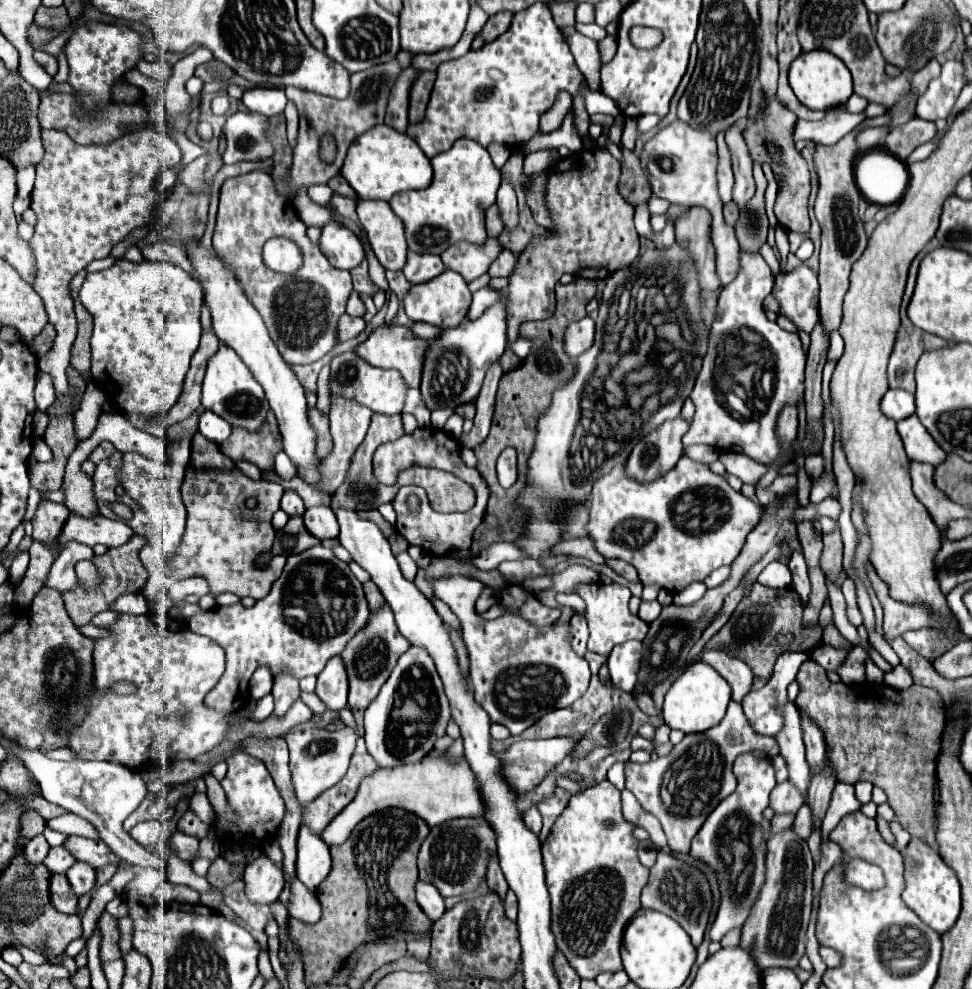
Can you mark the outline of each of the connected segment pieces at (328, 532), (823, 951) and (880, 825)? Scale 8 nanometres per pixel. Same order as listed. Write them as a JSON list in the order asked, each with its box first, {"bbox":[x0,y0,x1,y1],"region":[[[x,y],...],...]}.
[{"bbox":[303,506,339,540],"region":[[[329,506],[307,508],[305,514],[303,514],[303,520],[305,520],[307,530],[319,540],[339,536],[339,524],[337,524],[337,518],[335,518],[335,514]]]},{"bbox":[819,946,841,968],"region":[[[821,946],[821,948],[819,948],[819,954],[821,954],[823,962],[827,964],[827,968],[837,968],[837,966],[841,964],[841,956],[839,956],[839,952],[835,952],[833,948]]]},{"bbox":[875,817,896,846],"region":[[[875,817],[877,828],[884,838],[884,840],[891,846],[895,846],[896,840],[894,835],[892,835],[891,830],[889,828],[889,822],[880,817]]]}]

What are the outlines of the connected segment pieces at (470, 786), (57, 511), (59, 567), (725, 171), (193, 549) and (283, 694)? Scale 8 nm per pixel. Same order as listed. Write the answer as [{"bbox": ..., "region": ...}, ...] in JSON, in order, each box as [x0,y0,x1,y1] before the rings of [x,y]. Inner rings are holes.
[{"bbox":[321,754,485,844],"region":[[[445,754],[441,756],[425,756],[423,760],[399,768],[385,768],[377,770],[375,774],[363,778],[363,784],[359,784],[359,792],[355,794],[355,800],[331,820],[331,824],[321,832],[321,838],[325,844],[343,844],[347,836],[353,832],[353,828],[365,818],[375,812],[383,812],[387,808],[403,808],[427,822],[429,828],[439,826],[453,818],[467,818],[467,816],[483,816],[485,806],[479,798],[479,784],[475,780],[475,774],[467,766],[465,758],[459,762],[447,760]]]},{"bbox":[33,500,69,546],"region":[[[43,500],[37,508],[33,524],[33,540],[43,542],[45,546],[55,546],[59,542],[59,534],[63,530],[63,524],[67,522],[69,512],[63,504],[55,504],[49,500]]]},{"bbox":[43,542,93,590],"region":[[[67,542],[63,552],[55,558],[51,570],[49,570],[49,578],[45,580],[43,586],[53,588],[53,590],[71,590],[75,588],[77,576],[75,576],[75,564],[79,560],[91,560],[93,558],[93,550],[85,544],[79,542]]]},{"bbox":[717,134,733,202],"region":[[[723,134],[717,136],[717,148],[719,148],[719,166],[717,166],[717,180],[719,180],[719,196],[723,202],[731,200],[731,188],[733,188],[733,172],[731,172],[731,152],[725,144]]]},{"bbox":[163,466,287,600],"region":[[[189,466],[185,472],[181,494],[183,494],[183,504],[187,508],[187,528],[185,528],[181,546],[169,558],[167,566],[163,566],[165,576],[169,576],[171,580],[185,580],[185,578],[201,576],[207,580],[207,584],[211,588],[211,596],[217,596],[221,592],[231,592],[231,594],[237,594],[239,598],[251,596],[255,600],[267,596],[267,592],[271,590],[271,584],[281,576],[287,556],[283,556],[283,554],[273,556],[267,562],[267,566],[261,566],[261,568],[257,566],[257,558],[265,552],[271,552],[273,538],[275,538],[275,530],[271,526],[271,516],[279,510],[279,500],[283,496],[283,488],[279,484],[265,482],[265,480],[253,482],[245,474],[241,474],[237,468],[219,472],[219,470],[197,470],[197,468]],[[247,498],[257,500],[257,506],[253,510],[245,508]]]},{"bbox":[273,674,301,716],"region":[[[281,674],[275,678],[273,684],[273,698],[275,698],[275,716],[285,716],[285,712],[291,708],[291,704],[299,698],[301,690],[299,690],[299,680],[289,676],[289,674]]]}]

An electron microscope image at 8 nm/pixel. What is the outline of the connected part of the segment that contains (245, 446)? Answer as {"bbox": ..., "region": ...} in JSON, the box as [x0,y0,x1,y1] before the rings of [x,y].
{"bbox":[221,412,283,472],"region":[[[269,412],[263,428],[259,432],[243,432],[241,428],[233,428],[233,434],[223,440],[221,452],[229,458],[249,460],[261,468],[261,472],[269,472],[275,466],[275,456],[283,450],[281,432],[275,420],[275,414]]]}

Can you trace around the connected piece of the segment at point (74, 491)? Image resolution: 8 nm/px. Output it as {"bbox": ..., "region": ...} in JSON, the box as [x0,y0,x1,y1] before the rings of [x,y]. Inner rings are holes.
{"bbox":[63,438,99,518],"region":[[[91,438],[79,442],[75,452],[67,460],[63,478],[63,504],[69,508],[71,514],[81,514],[85,518],[99,514],[99,506],[93,496],[93,478],[81,472],[81,464],[87,460],[89,452],[95,450],[95,446],[97,444]]]}

